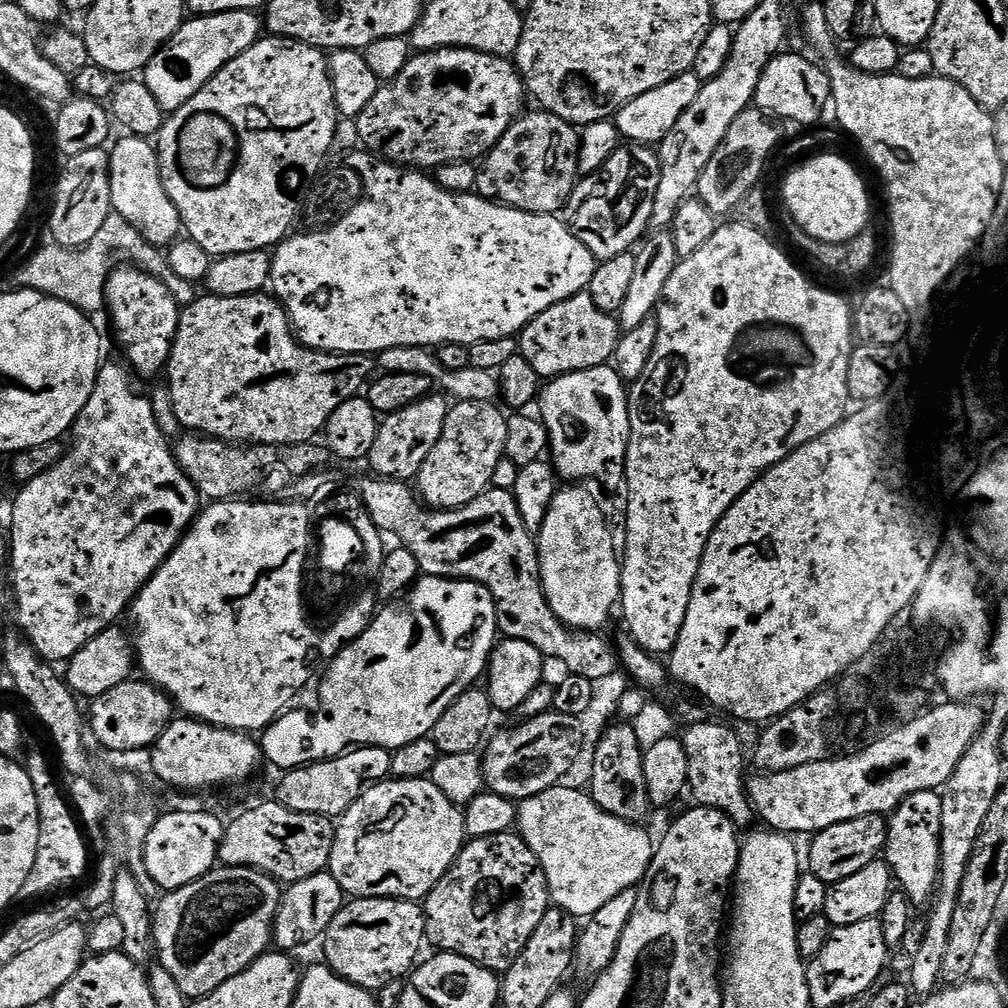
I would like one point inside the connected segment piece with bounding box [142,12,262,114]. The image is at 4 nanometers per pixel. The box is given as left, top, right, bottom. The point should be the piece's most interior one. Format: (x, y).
(203, 45)

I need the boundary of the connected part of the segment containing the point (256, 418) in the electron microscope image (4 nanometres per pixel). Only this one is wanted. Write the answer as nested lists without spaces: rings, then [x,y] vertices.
[[[204,294],[180,313],[166,383],[176,421],[189,433],[214,436],[241,446],[306,444],[323,433],[330,414],[334,414],[342,402],[361,395],[366,381],[373,375],[372,370],[374,372],[374,360],[368,354],[337,354],[305,348],[296,339],[288,313],[275,295]]]

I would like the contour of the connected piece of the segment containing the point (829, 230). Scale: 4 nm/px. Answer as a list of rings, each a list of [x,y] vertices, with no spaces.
[[[812,154],[784,180],[784,204],[792,220],[812,240],[846,242],[869,227],[868,188],[856,168],[840,156]]]

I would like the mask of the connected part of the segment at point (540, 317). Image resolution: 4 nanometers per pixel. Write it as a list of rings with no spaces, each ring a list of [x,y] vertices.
[[[587,290],[574,294],[550,310],[542,310],[518,334],[518,355],[534,366],[542,378],[555,378],[565,372],[585,372],[608,364],[616,355],[622,329],[611,312],[598,310]]]

